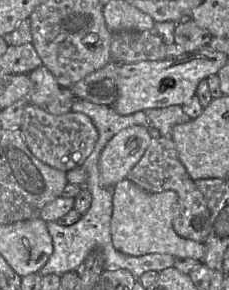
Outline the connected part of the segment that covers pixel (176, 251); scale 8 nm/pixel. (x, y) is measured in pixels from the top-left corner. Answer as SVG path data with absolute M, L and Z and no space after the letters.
M127 178L118 182L113 191L110 225L115 249L130 256L161 253L175 258L193 258L203 262L206 255L205 243L180 237L173 229L172 221L177 200L177 193L173 190L151 193Z

